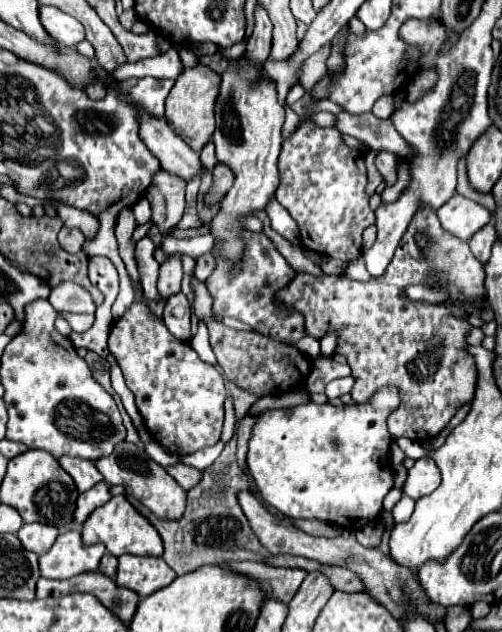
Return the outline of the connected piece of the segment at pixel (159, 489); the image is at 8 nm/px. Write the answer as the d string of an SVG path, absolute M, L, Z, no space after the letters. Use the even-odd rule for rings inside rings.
M125 441L121 445L117 445L117 449L111 455L95 461L95 467L103 475L105 483L123 485L125 491L127 493L131 491L131 495L137 501L141 501L155 517L165 519L165 521L173 521L173 519L181 519L181 515L185 513L185 507L187 507L185 489L161 465L157 465L143 449L135 447L133 443Z

